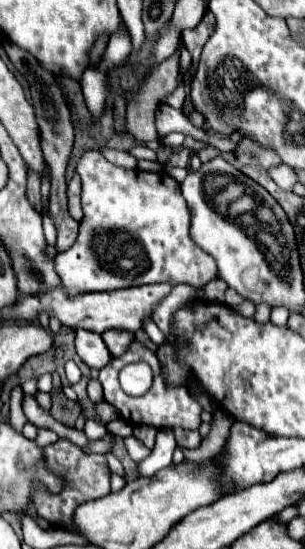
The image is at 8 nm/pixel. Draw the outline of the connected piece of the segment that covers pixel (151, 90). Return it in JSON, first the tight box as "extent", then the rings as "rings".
{"extent":[127,55,179,143],"rings":[[[171,55],[157,69],[153,69],[147,83],[127,105],[127,133],[139,143],[159,139],[155,131],[155,109],[157,105],[177,89],[179,85],[179,55]]]}

